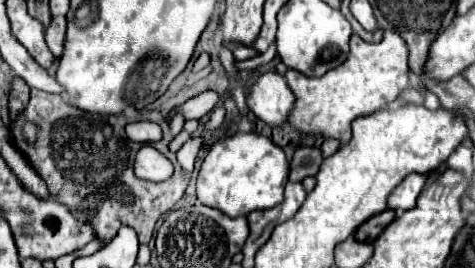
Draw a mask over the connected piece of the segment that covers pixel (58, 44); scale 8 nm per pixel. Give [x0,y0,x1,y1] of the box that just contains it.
[45,16,67,58]

